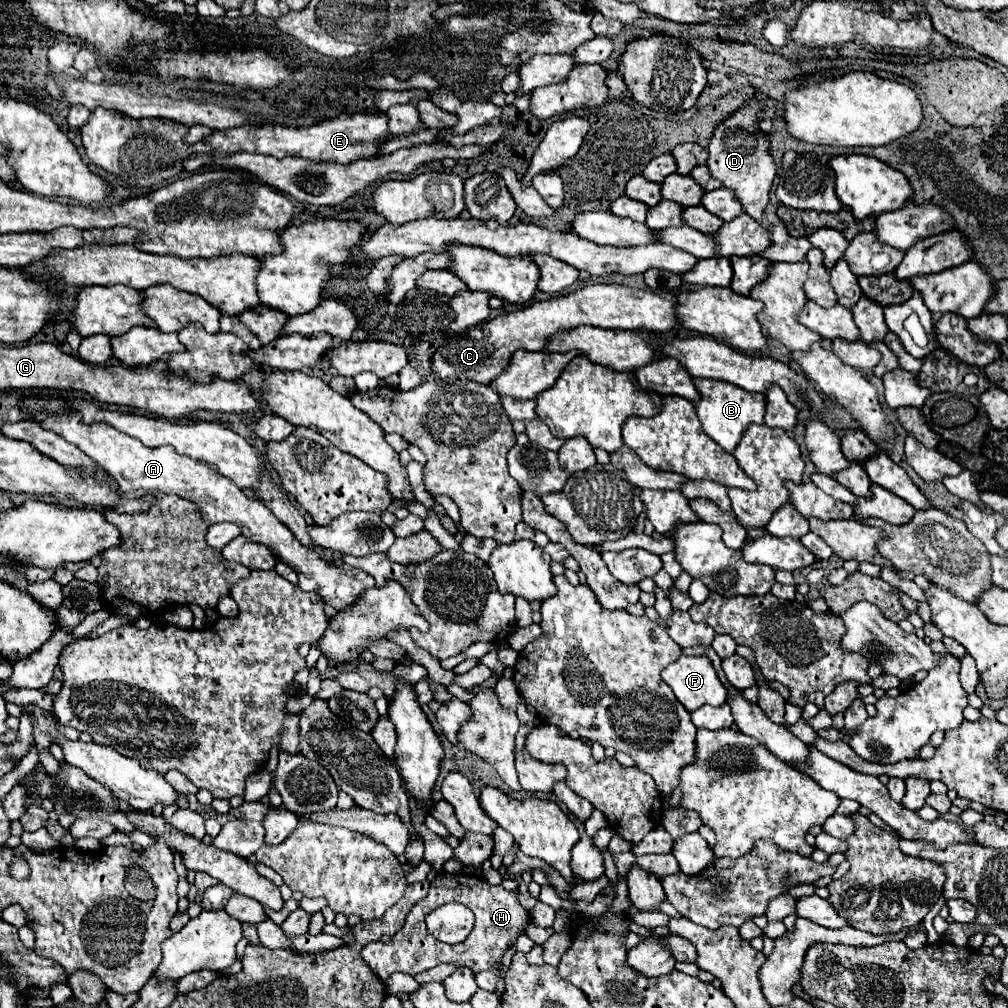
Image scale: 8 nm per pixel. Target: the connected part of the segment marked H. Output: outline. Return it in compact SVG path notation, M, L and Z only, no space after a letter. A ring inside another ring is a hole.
M439 872L435 876L435 880L431 882L429 896L411 908L403 928L393 936L393 942L389 946L381 946L381 944L371 944L369 942L361 950L361 958L365 958L369 968L381 980L387 980L387 976L391 976L393 972L407 972L407 974L415 976L417 972L429 970L429 968L433 968L437 964L467 966L477 974L481 970L491 970L493 968L493 964L505 954L505 950L523 932L527 922L531 922L529 912L517 902L517 894L507 892L503 886L491 886L481 876L469 876L465 872L459 872L459 874ZM447 902L465 904L475 914L475 926L473 926L471 934L467 936L467 940L461 942L461 944L439 942L437 938L433 938L427 932L425 916L429 912L437 910L439 906L447 904Z

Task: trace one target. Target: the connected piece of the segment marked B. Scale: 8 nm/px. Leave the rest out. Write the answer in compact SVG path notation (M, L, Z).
M695 380L695 386L701 392L701 400L695 404L697 416L703 424L703 430L727 452L733 452L747 430L749 424L763 424L765 414L765 394L753 394L747 390L741 390L735 384L721 382L721 380Z

